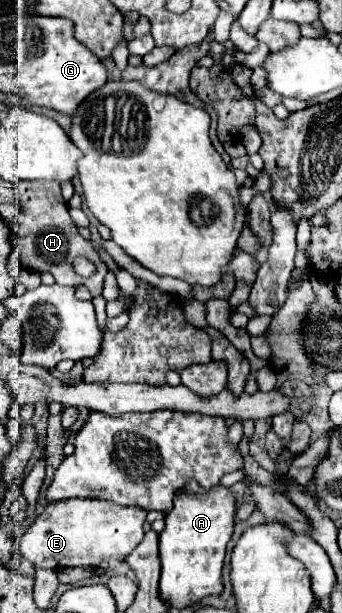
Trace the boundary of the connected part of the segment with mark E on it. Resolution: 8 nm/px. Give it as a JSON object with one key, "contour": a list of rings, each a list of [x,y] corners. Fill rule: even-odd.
{"contour":[[[62,499],[48,503],[46,509],[36,515],[34,523],[22,535],[22,555],[42,569],[64,569],[64,567],[94,567],[94,569],[116,569],[124,557],[144,537],[142,525],[146,521],[142,507],[122,507],[104,499]]]}

